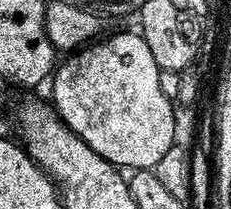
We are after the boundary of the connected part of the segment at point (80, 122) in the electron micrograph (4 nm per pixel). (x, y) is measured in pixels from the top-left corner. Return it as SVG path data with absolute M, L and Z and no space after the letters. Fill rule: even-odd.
M118 33L108 39L101 38L71 54L70 59L62 62L53 72L51 102L58 116L67 127L86 143L98 155L118 169L137 171L153 169L172 144L178 124L174 119L174 103L163 93L159 75L162 70L152 58L147 41L141 34Z

